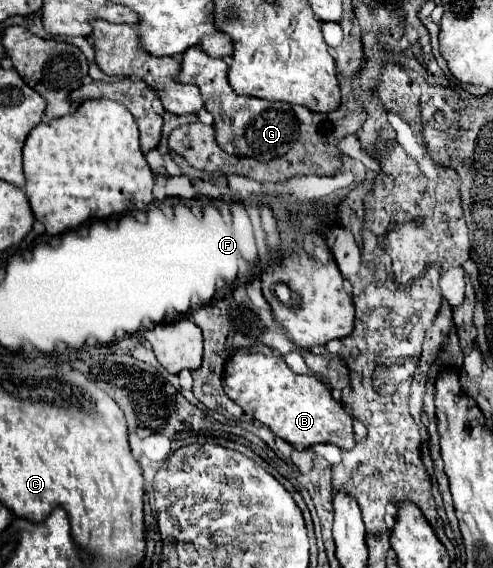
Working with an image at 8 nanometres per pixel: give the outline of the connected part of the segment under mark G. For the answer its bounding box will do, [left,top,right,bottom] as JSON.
[178,46,300,162]

